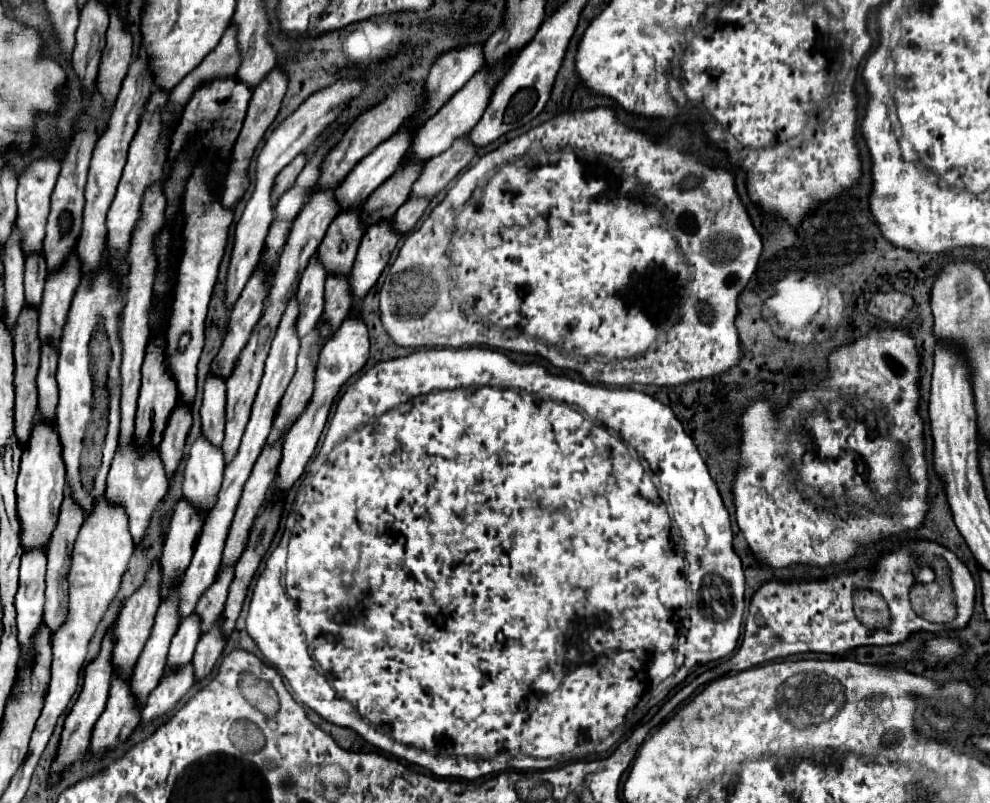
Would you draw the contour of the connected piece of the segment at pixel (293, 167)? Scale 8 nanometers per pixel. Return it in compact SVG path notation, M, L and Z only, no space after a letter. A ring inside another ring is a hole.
M298 154L288 166L284 166L284 168L280 170L280 174L276 176L276 182L274 182L274 186L272 186L272 204L276 204L276 202L280 200L280 196L294 186L296 176L302 172L304 164L306 164L306 156L304 156L304 154Z

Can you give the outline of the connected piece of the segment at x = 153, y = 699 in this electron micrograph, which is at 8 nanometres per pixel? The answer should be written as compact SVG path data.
M182 664L176 670L168 670L162 674L158 686L150 692L144 710L142 720L152 720L176 706L176 702L188 692L188 688L194 682L194 666Z

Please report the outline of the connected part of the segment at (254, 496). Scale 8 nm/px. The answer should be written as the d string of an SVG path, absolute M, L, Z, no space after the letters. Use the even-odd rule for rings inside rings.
M276 440L272 444L264 444L262 448L262 454L260 458L256 460L254 464L254 470L248 478L248 482L244 484L244 492L242 492L242 498L240 498L240 504L238 504L238 510L236 510L236 516L234 516L234 522L230 526L230 534L228 534L228 542L226 542L226 548L224 548L224 556L222 556L222 566L226 564L234 564L242 552L244 552L244 546L246 546L246 540L248 540L248 530L254 522L254 518L258 516L264 500L266 500L266 492L270 490L270 486L274 484L274 478L276 478L276 472L278 472L278 464L280 464L280 450L282 450L282 440Z

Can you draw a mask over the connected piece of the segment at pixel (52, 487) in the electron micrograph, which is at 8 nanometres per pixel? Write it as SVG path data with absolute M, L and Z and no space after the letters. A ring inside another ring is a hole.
M36 422L32 428L30 440L24 444L22 452L22 466L20 466L20 476L18 476L18 514L22 522L22 546L24 550L32 548L46 548L48 538L56 526L60 502L64 498L64 488L66 488L66 468L62 460L62 450L60 450L60 436L54 424L48 422Z

